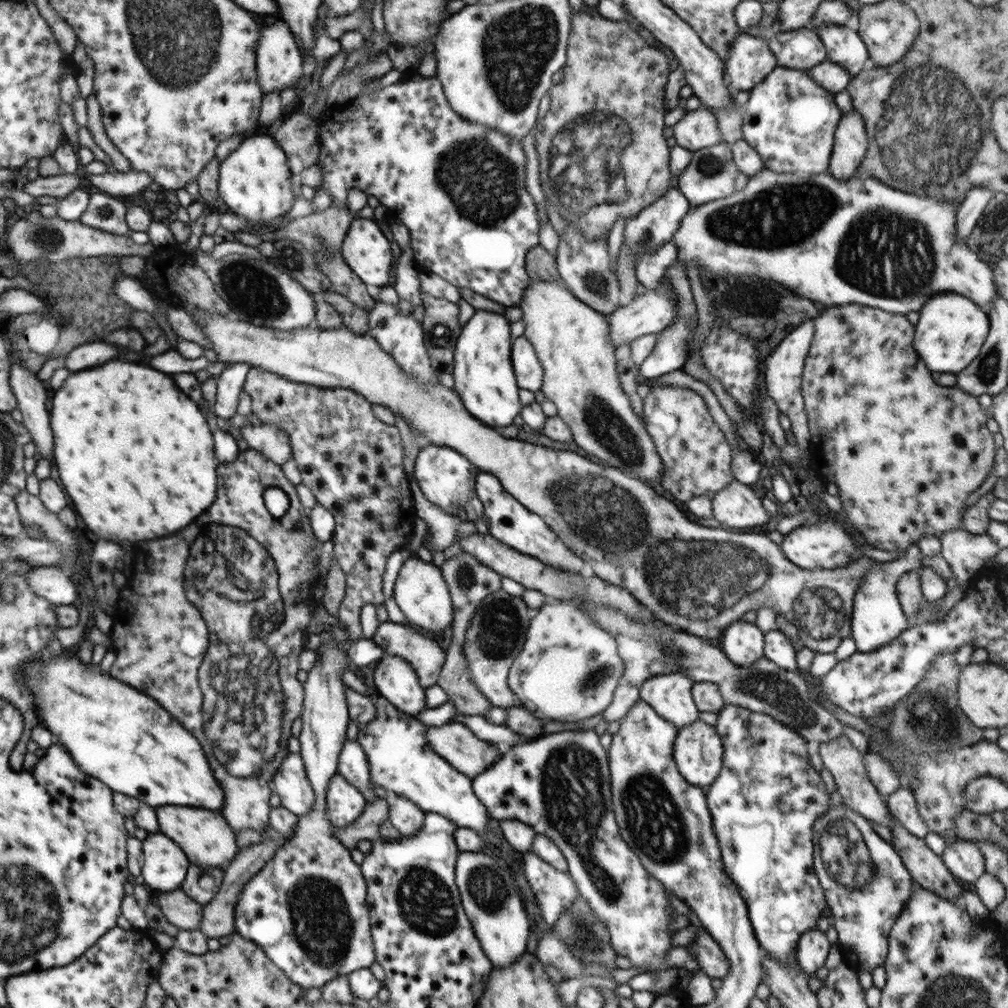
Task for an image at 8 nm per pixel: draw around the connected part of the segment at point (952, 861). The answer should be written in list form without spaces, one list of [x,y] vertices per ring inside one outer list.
[[[958,839],[951,842],[941,854],[948,870],[961,882],[974,884],[980,876],[987,872],[984,855],[980,847],[973,841]]]

